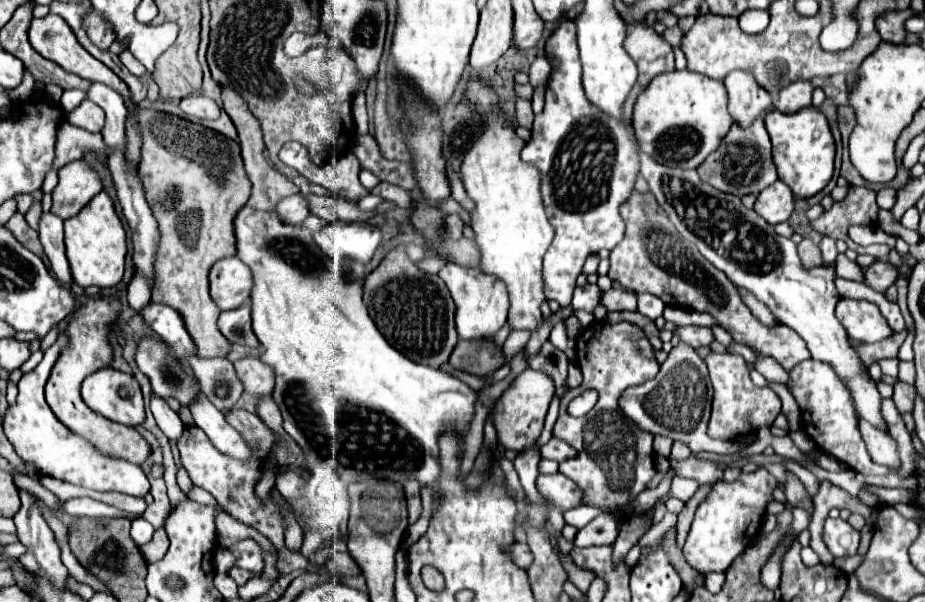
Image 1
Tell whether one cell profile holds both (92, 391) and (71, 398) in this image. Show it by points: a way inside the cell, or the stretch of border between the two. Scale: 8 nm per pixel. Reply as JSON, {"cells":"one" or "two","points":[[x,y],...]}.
{"cells":"two","points":[[110,366],[89,374],[83,380],[80,389],[83,402],[90,409],[93,409],[93,412],[100,414],[111,422],[135,427]]}

